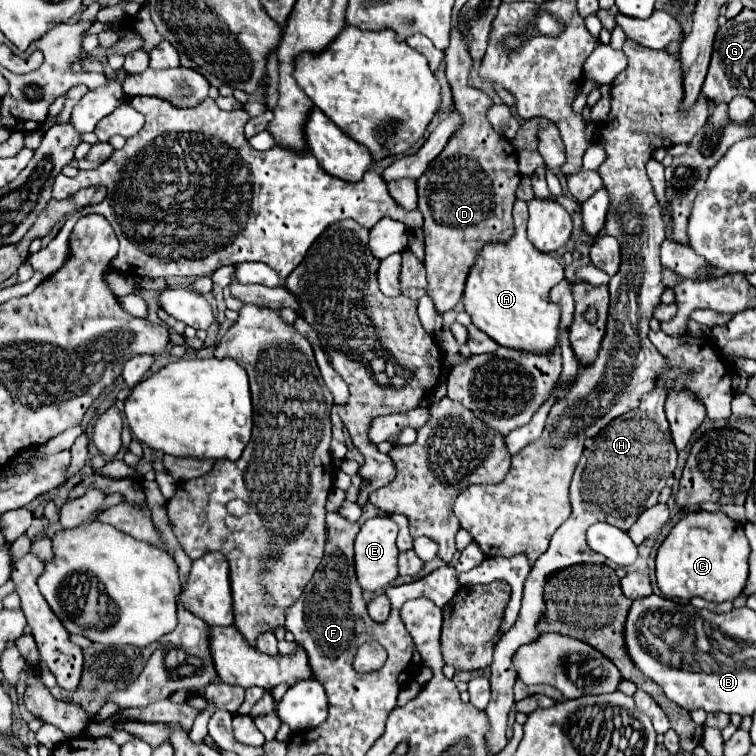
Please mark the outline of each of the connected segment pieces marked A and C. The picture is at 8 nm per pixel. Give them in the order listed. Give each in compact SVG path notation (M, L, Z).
M524 200L514 204L514 236L508 242L484 244L476 256L474 268L466 278L466 288L462 294L464 310L470 314L472 324L486 332L500 346L530 350L530 352L550 352L556 346L560 308L550 304L548 292L564 278L562 264L546 252L538 252L526 236L528 206Z
M704 510L690 512L670 530L666 540L658 548L656 584L662 592L662 596L666 596L666 598L690 600L694 596L700 596L710 602L734 600L742 594L744 584L748 580L748 556L750 556L750 546L744 536L744 524L728 518L722 512L704 512Z

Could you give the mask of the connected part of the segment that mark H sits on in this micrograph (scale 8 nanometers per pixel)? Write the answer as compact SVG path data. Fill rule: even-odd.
M662 388L650 390L642 398L636 414L624 414L620 418L614 418L594 438L592 448L584 448L584 454L578 462L578 468L570 484L572 514L554 532L548 550L534 562L532 572L528 574L526 584L524 584L524 598L522 598L518 620L506 634L502 634L494 650L494 662L490 666L492 668L492 676L490 676L492 698L490 698L490 704L486 706L486 714L492 724L486 738L488 738L488 748L492 754L500 752L506 746L504 734L508 728L508 712L514 706L512 688L516 682L516 670L512 668L512 654L522 644L534 642L538 638L536 622L544 614L544 596L542 596L544 578L572 564L604 564L606 558L596 554L586 544L586 528L590 528L592 524L600 520L602 522L606 520L608 524L628 531L650 504L656 504L656 496L666 486L666 480L672 476L676 468L676 448L674 448L674 442L670 440L670 424L664 414L664 402L666 402L666 392L662 392Z

